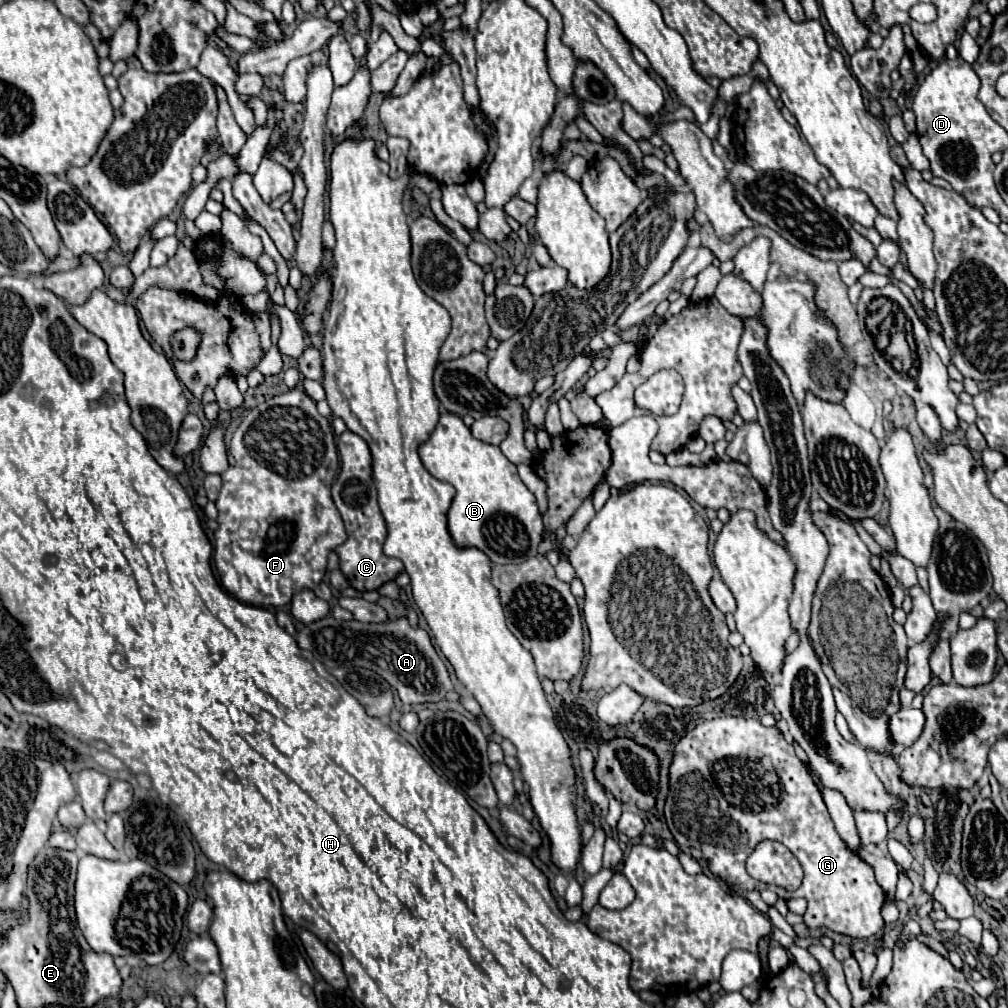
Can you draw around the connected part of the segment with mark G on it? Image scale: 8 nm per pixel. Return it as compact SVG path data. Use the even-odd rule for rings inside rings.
M718 717L696 725L676 745L674 763L670 767L668 807L678 811L676 821L680 825L680 831L698 837L702 845L700 849L704 853L704 859L708 861L710 871L724 883L740 889L762 891L762 883L748 875L746 859L750 853L754 853L754 847L760 841L774 839L786 845L804 869L800 889L792 893L776 889L776 893L784 899L804 897L808 901L808 909L804 913L804 923L808 929L826 927L852 939L872 939L884 931L886 923L880 911L886 901L886 895L876 883L874 869L854 851L850 851L846 843L842 843L808 765L804 765L796 757L794 747L786 743L778 727L764 727L760 721L744 717Z

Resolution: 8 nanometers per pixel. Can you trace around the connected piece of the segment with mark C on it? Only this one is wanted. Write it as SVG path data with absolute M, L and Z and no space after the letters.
M348 429L338 437L336 445L342 465L332 485L332 497L348 533L348 539L336 547L340 557L340 571L358 591L380 589L384 583L394 581L396 575L404 571L404 565L398 559L386 557L382 551L382 543L386 541L386 521L382 519L382 511L378 507L378 491L372 479L372 455L366 441Z

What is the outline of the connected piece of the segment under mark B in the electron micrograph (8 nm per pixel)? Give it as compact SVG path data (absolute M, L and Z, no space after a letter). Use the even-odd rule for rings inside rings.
M444 411L434 433L420 447L420 459L432 477L456 489L448 511L448 531L458 547L476 547L494 565L524 563L538 555L542 517L536 497L498 447L474 439L458 415Z

